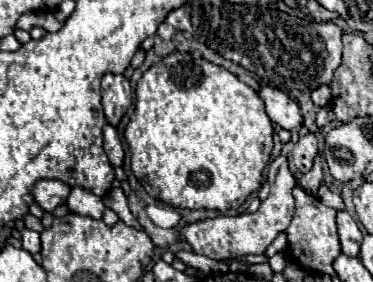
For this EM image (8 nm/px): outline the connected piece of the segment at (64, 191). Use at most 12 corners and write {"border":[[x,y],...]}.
{"border":[[56,179],[34,185],[36,203],[52,213],[64,205],[70,187]]}

